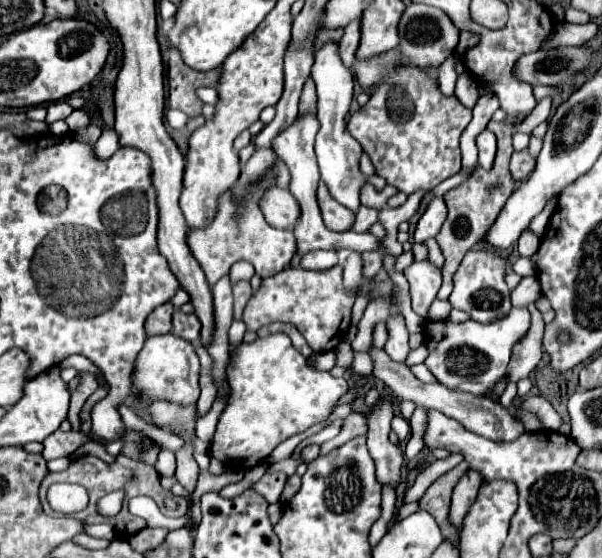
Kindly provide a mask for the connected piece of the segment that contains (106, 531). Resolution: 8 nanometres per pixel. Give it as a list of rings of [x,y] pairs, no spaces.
[[[107,523],[97,525],[86,525],[85,533],[96,538],[105,538],[109,541],[117,537],[116,531]]]

